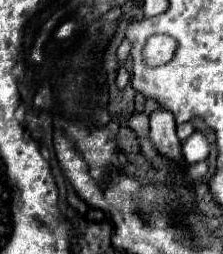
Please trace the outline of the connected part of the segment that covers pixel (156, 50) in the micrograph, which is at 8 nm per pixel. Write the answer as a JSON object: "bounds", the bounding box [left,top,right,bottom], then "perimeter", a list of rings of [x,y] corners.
{"bounds":[144,35,176,67],"perimeter":[[[152,35],[146,45],[144,45],[144,63],[148,67],[158,67],[158,65],[164,65],[168,63],[174,53],[176,53],[176,39],[172,39],[170,35]]]}

